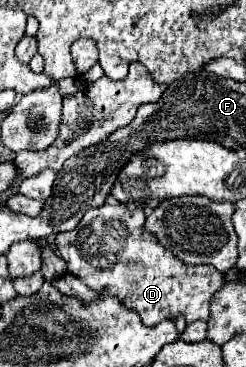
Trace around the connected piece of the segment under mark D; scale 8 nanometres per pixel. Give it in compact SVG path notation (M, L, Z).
M107 202L99 208L89 208L73 230L61 232L55 236L55 244L57 244L59 256L67 262L69 274L77 276L85 286L89 286L99 294L107 292L115 296L125 308L135 310L141 316L141 322L145 326L157 326L163 320L169 320L169 318L177 320L179 316L183 316L187 324L193 320L211 318L211 298L227 284L225 274L213 266L189 266L181 262L179 258L169 254L169 250L165 250L153 234L143 230L143 222L145 222L143 210L139 208L129 210L121 202L117 204Z

